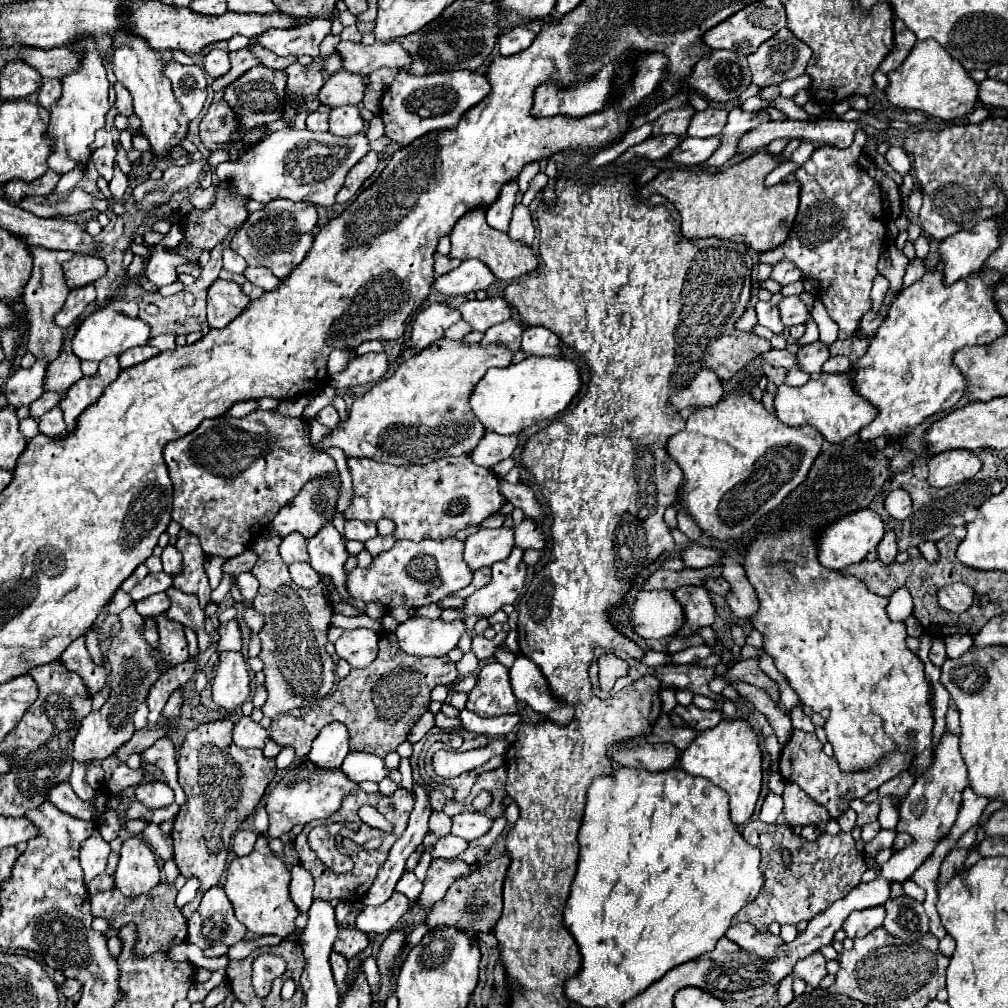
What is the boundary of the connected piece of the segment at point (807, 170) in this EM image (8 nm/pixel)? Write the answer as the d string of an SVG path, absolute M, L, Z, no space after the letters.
M857 133L855 141L847 149L837 147L819 147L813 151L807 163L803 163L795 173L789 175L789 181L797 181L801 187L799 195L799 211L793 223L793 229L787 237L787 241L769 251L763 253L759 259L767 265L777 265L781 261L795 263L805 277L815 277L819 281L819 299L825 305L829 317L839 325L839 339L851 337L861 321L861 315L871 309L869 291L873 285L877 271L879 255L887 243L887 225L889 215L883 211L883 197L881 187L857 165L857 159L863 151L863 145L867 143L865 133Z

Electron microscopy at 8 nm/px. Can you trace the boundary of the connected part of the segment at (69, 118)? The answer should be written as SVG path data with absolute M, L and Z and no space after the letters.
M93 37L81 39L73 43L73 49L83 49L85 59L77 73L71 73L61 79L63 83L63 95L61 101L51 109L51 123L47 129L47 137L51 141L53 153L47 159L49 169L57 175L65 175L67 171L73 171L75 167L81 167L83 175L87 173L87 165L91 159L91 143L95 141L95 131L105 129L105 119L111 109L109 105L109 81L105 75L105 67L101 63L101 57L97 53L97 45Z

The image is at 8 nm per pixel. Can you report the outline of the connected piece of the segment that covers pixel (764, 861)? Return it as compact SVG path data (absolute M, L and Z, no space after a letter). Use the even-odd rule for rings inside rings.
M749 821L745 827L743 827L743 839L751 845L757 845L759 851L761 851L761 873L763 873L763 887L761 887L761 893L757 895L755 901L751 901L749 905L745 905L735 917L733 917L733 923L741 923L741 921L747 921L751 925L755 925L759 931L767 931L769 923L771 921L779 921L781 925L797 925L799 921L811 921L815 915L823 913L825 909L829 909L837 899L843 899L851 889L855 889L859 883L861 883L861 875L867 871L867 863L863 859L863 855L857 851L855 847L855 839L851 833L837 833L837 835L829 835L829 833L821 833L817 841L805 841L803 837L795 835L789 827L785 825L767 825L763 821ZM781 849L789 849L791 855L793 855L793 865L789 869L783 867L783 861L781 861Z

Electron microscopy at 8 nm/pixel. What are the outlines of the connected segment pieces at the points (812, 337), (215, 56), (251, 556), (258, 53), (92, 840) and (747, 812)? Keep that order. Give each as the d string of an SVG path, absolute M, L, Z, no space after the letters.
M812 318L805 323L805 328L803 336L799 340L796 340L792 345L787 344L786 350L795 354L799 350L799 347L811 344L819 339L818 327Z
M213 49L207 55L203 55L203 69L207 71L209 77L221 77L229 71L229 57L227 51L221 49Z
M247 549L245 553L241 553L241 555L233 557L233 559L225 559L225 563L223 563L221 569L223 569L223 573L239 575L239 573L243 573L243 571L251 571L251 567L253 567L255 561L257 561L255 553L253 553L251 549Z
M249 45L249 51L259 59L261 65L271 67L271 69L285 69L297 61L295 57L279 57L275 53L269 53L267 49L261 49L261 45Z
M97 829L85 843L81 843L81 867L85 873L85 883L89 883L93 877L97 877L105 869L109 853L111 853L109 843L101 839Z
M721 721L717 727L701 731L697 739L681 753L679 767L693 777L709 779L713 785L729 795L729 815L735 825L743 825L751 817L761 791L763 775L759 737L747 725L747 721Z

